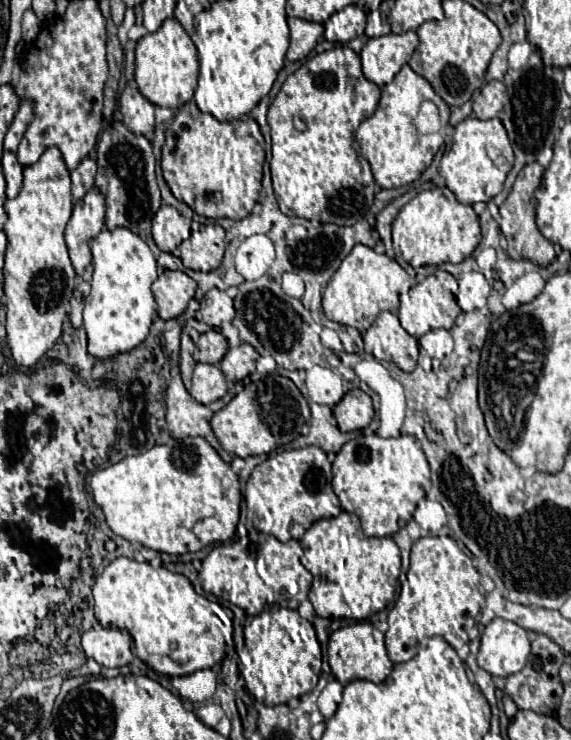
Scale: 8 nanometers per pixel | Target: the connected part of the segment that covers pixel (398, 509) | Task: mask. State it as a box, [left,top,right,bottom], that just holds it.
[333,436,429,536]

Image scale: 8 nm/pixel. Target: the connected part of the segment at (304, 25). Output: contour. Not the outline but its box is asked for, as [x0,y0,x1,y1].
[287,18,323,62]

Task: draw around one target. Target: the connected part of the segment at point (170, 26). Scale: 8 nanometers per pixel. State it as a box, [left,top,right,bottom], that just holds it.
[135,18,199,110]

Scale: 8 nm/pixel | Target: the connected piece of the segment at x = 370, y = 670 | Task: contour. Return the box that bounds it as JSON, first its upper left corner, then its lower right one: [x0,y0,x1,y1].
[329,622,393,684]

